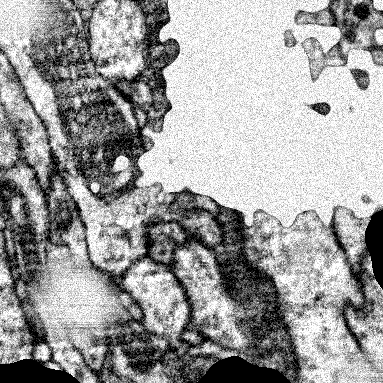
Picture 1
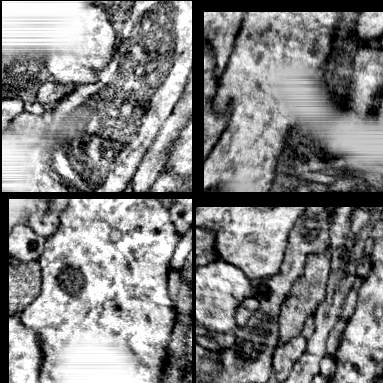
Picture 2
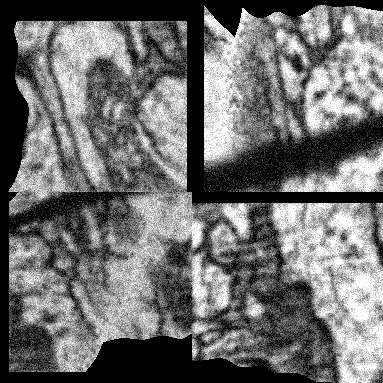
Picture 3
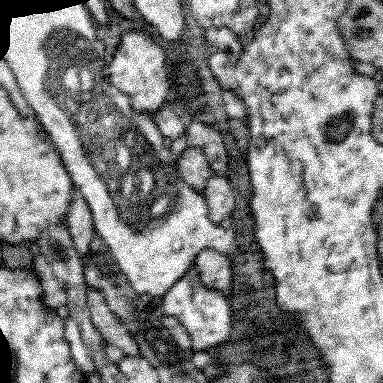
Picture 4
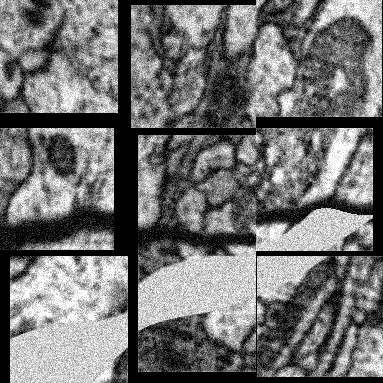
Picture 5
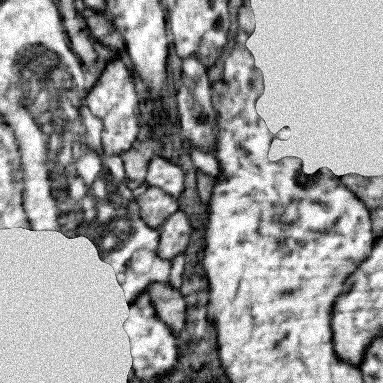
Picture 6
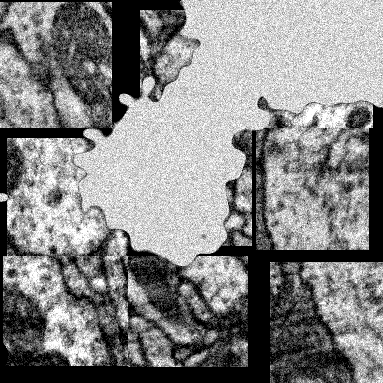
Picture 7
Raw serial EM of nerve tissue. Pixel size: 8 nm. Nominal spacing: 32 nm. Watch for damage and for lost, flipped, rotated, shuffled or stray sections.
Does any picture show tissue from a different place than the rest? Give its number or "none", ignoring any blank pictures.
none

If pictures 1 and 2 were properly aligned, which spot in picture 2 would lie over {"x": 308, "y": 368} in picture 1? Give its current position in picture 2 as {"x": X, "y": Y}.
{"x": 261, "y": 166}

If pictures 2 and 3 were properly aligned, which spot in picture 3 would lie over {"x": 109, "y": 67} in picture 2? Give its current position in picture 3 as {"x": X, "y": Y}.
{"x": 138, "y": 126}

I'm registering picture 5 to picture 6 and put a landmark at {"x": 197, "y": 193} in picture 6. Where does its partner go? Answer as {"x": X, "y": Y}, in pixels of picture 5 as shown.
{"x": 177, "y": 173}

